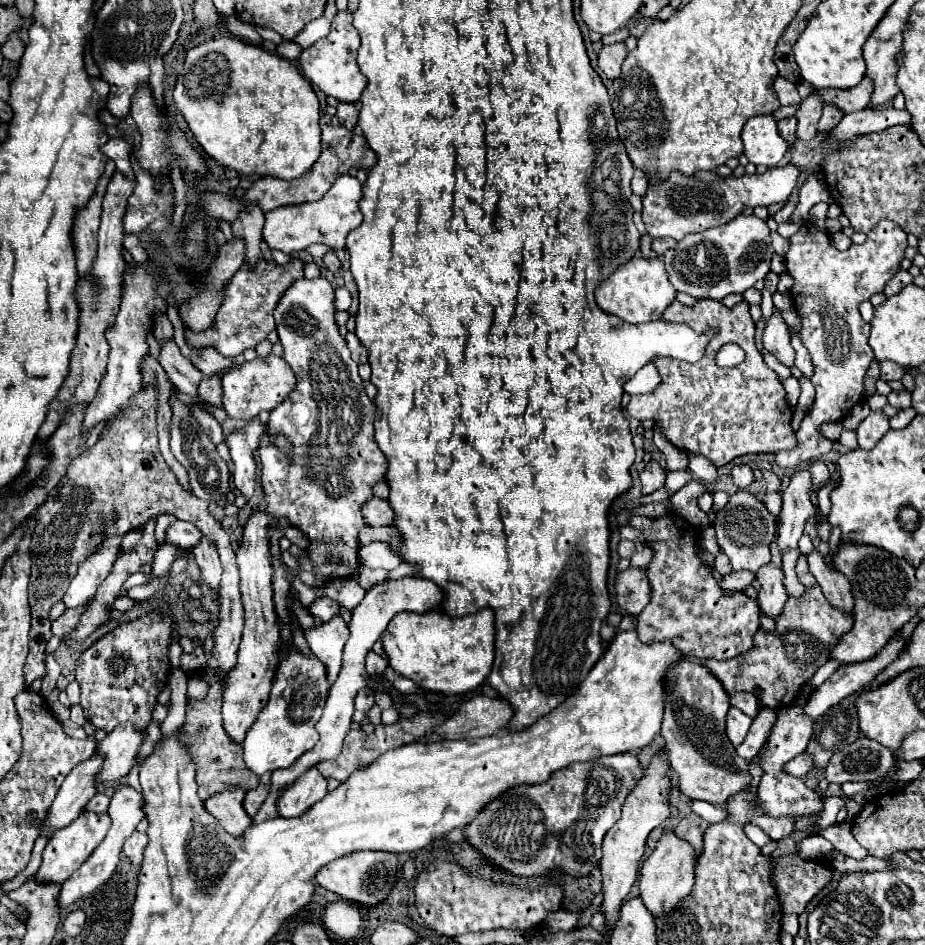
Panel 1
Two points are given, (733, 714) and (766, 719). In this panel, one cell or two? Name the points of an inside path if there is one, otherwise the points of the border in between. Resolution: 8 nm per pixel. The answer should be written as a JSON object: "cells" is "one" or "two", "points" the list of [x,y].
{"cells":"two","points":[[736,748],[738,748],[744,742],[744,739],[746,738],[748,731],[750,730],[753,718]]}

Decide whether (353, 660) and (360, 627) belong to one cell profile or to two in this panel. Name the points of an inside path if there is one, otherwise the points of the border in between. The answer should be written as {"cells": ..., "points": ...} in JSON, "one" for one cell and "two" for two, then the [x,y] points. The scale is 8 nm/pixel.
{"cells":"one","points":[[359,644]]}

